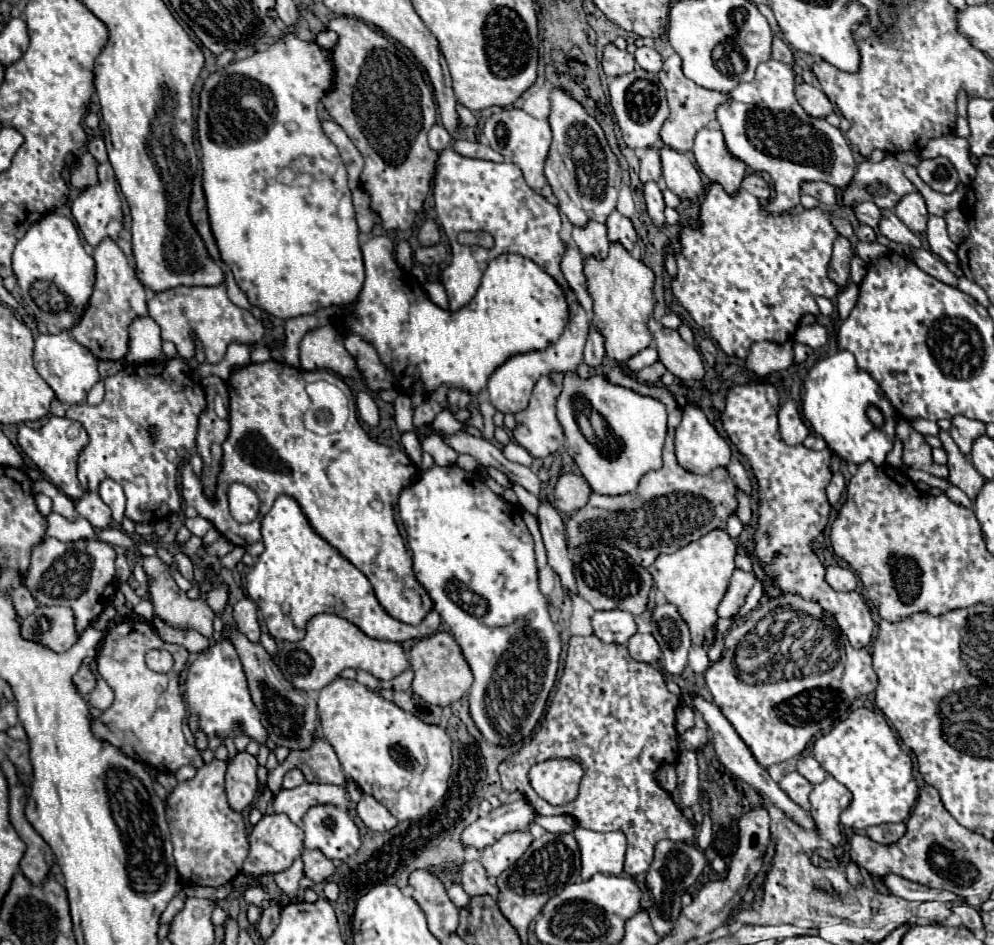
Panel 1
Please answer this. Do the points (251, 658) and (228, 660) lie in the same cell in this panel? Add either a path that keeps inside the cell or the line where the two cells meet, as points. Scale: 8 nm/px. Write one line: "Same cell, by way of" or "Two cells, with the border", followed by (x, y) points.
Two cells, with the border (220, 641), (228, 640), (236, 648), (242, 663), (242, 670), (246, 675), (252, 700), (260, 711), (261, 721), (265, 726), (267, 736)

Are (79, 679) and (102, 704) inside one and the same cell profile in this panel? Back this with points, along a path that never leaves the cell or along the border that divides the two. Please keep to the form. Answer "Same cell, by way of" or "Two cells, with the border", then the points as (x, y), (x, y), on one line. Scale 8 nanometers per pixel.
Two cells, with the border (87, 699), (87, 697), (90, 695), (90, 692), (94, 690), (94, 686), (96, 685), (95, 676), (94, 674), (92, 674), (89, 665)

